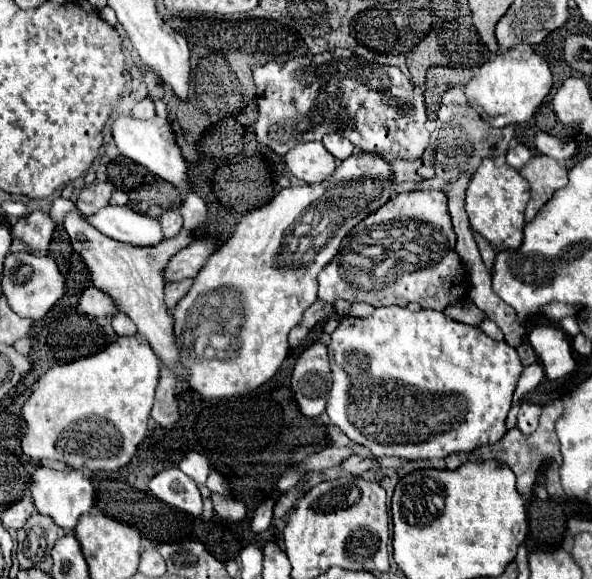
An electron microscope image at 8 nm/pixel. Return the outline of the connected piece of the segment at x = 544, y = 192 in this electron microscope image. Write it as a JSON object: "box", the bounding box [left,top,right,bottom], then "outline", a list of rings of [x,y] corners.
{"box":[519,155,567,221],"outline":[[[537,155],[519,173],[531,185],[531,201],[525,209],[525,221],[531,221],[537,211],[551,199],[551,195],[567,185],[567,169],[561,167],[553,157]]]}

